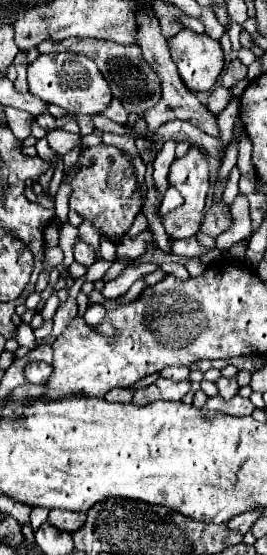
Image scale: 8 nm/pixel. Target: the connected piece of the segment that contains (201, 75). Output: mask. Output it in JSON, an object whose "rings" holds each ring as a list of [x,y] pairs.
{"rings":[[[181,29],[167,43],[183,83],[195,91],[209,91],[215,85],[225,61],[219,41]]]}

